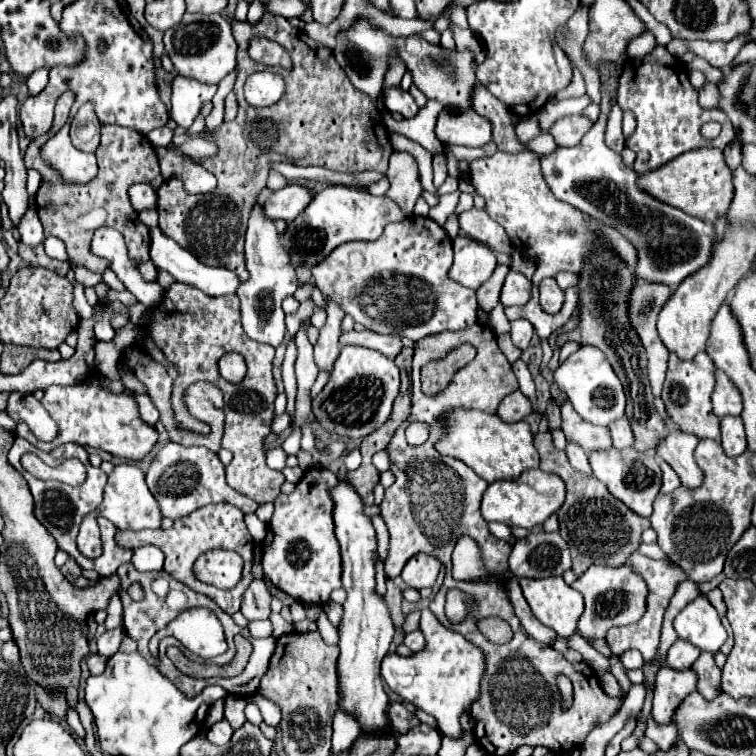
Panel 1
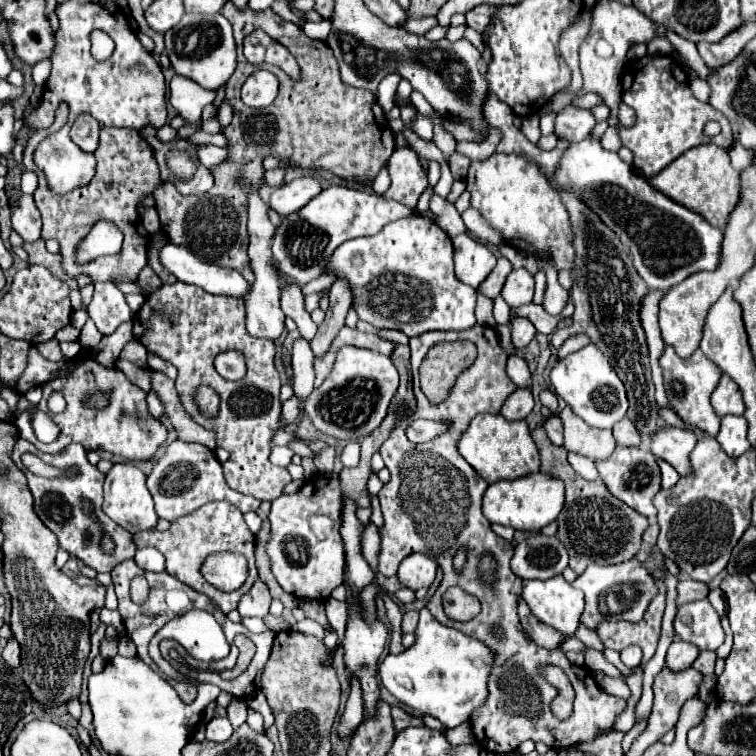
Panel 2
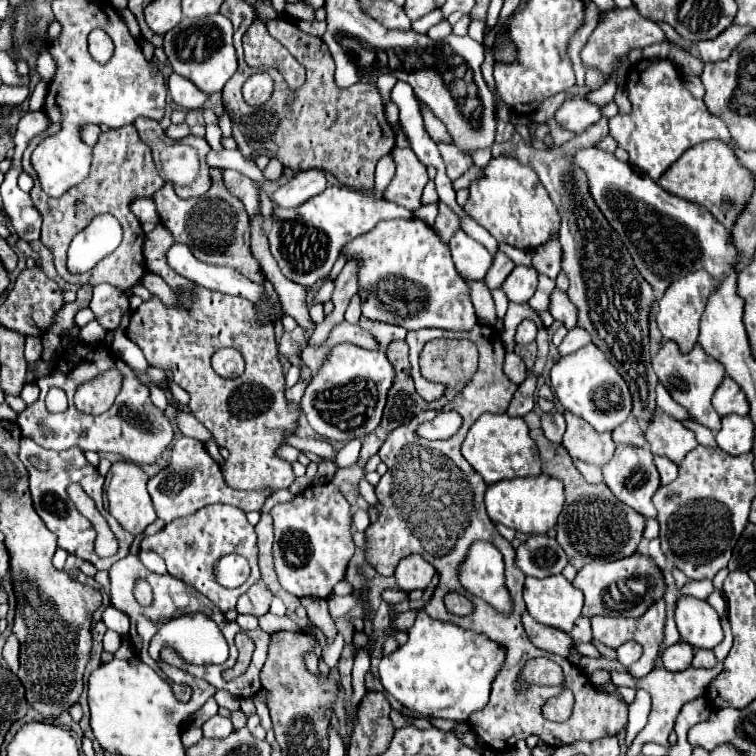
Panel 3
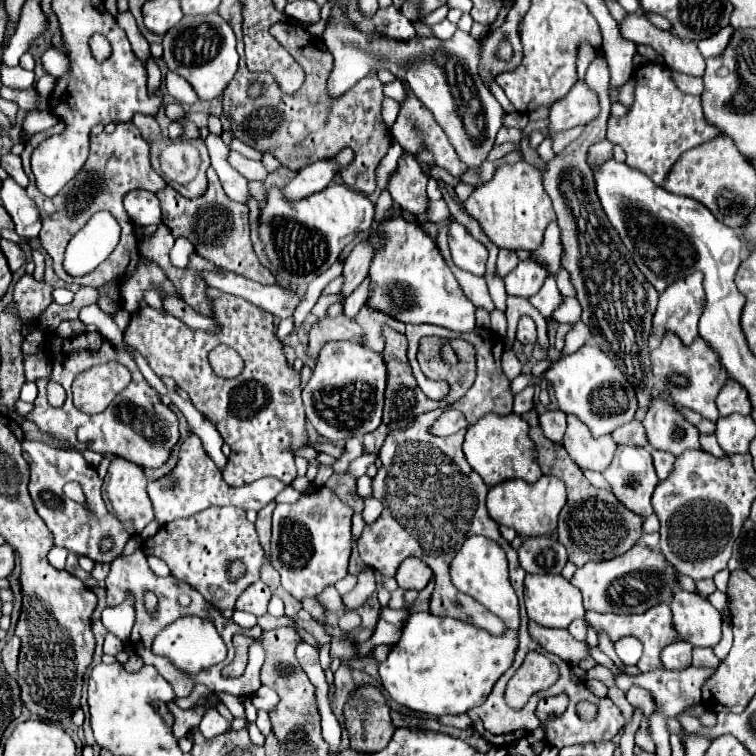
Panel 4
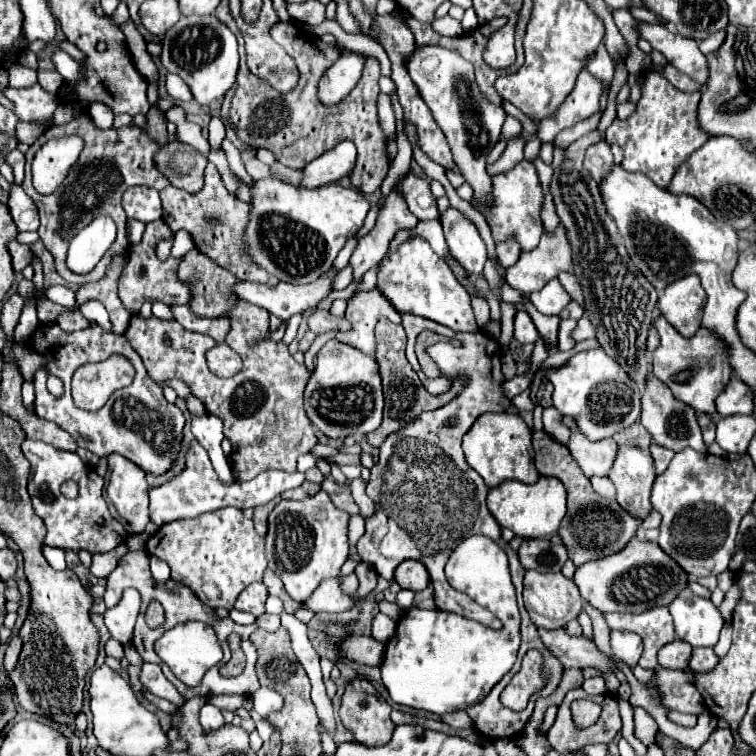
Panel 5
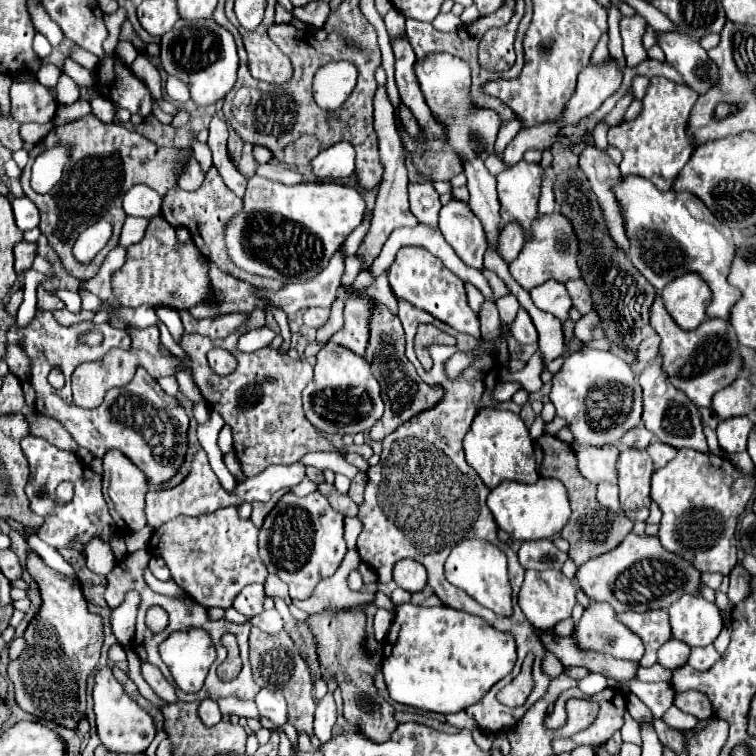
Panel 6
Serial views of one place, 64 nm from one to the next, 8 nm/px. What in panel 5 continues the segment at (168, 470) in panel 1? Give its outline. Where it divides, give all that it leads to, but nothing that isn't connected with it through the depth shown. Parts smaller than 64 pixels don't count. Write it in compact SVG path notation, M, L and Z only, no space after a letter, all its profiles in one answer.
M194 442L186 454L186 468L180 476L176 476L172 482L162 484L158 488L150 490L150 520L156 526L168 524L172 520L180 518L196 518L200 514L226 508L226 506L236 506L236 508L254 508L268 504L272 498L282 494L288 488L296 488L304 482L302 472L262 472L260 476L248 480L248 482L234 482L234 484L224 484L218 480L210 458L206 450Z

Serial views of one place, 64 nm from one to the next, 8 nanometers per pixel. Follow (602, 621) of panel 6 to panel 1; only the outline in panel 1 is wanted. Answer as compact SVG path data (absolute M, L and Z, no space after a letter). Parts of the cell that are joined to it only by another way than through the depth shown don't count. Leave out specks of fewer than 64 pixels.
M636 650L624 652L624 654L620 656L620 662L622 662L626 668L642 668L642 664L644 664L640 652L636 652Z

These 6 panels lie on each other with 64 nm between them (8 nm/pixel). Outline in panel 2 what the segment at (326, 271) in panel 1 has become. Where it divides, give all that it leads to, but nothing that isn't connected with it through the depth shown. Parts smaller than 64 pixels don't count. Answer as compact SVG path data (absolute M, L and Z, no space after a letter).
M412 214L386 224L376 236L344 242L334 252L328 270L334 270L338 278L348 278L360 320L418 336L428 330L466 330L476 324L476 290L456 280L452 264L450 238L432 220Z

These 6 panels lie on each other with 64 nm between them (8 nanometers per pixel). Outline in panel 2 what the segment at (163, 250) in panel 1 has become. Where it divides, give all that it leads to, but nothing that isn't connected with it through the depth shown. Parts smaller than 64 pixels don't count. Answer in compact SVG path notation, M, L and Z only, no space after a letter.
M168 242L160 250L160 262L180 282L196 284L212 294L244 298L244 292L248 292L250 288L250 282L246 282L244 276L240 276L240 272L218 264L202 262L192 252L188 252L186 246L176 246Z

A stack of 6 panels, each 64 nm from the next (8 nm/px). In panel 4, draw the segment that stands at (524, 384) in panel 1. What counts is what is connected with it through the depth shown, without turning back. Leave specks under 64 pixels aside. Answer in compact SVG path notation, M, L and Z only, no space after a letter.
M506 350L506 352L502 354L502 370L504 370L504 374L506 374L510 380L514 380L514 378L522 372L522 364L520 364L520 360L512 354L512 350Z

